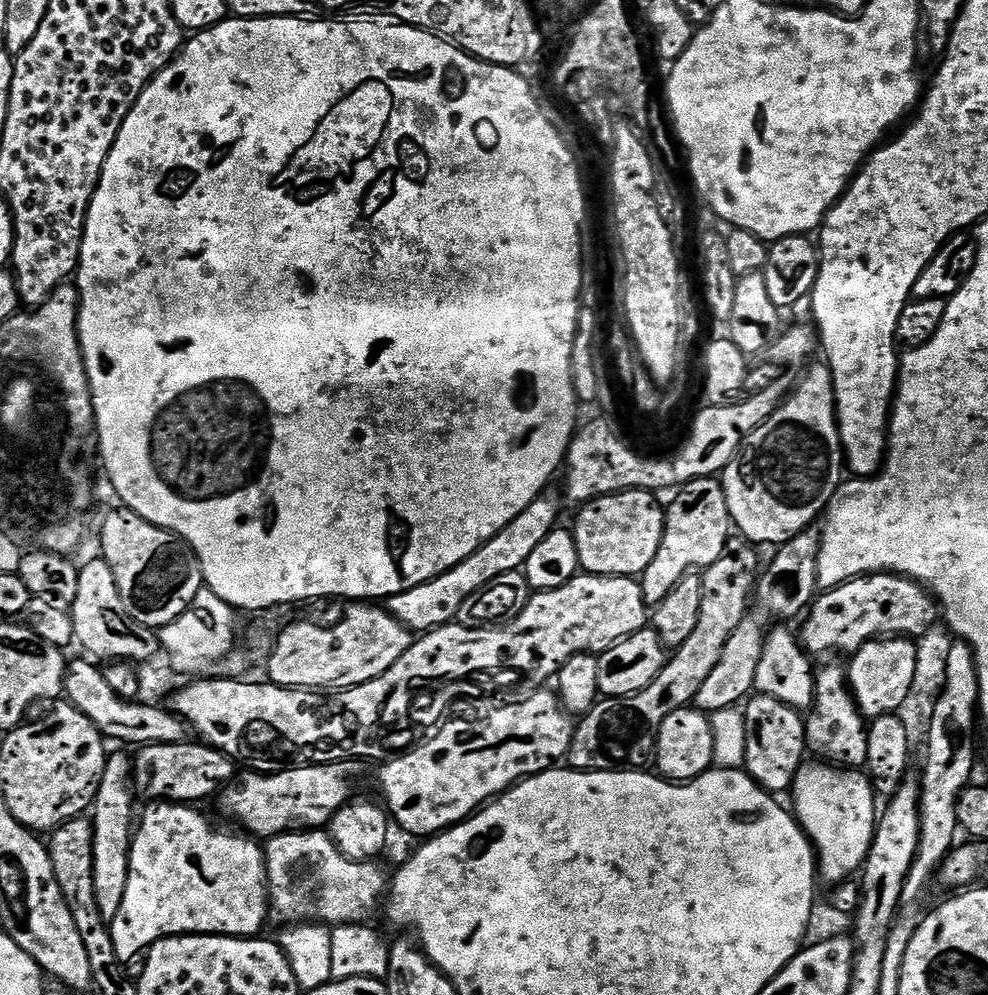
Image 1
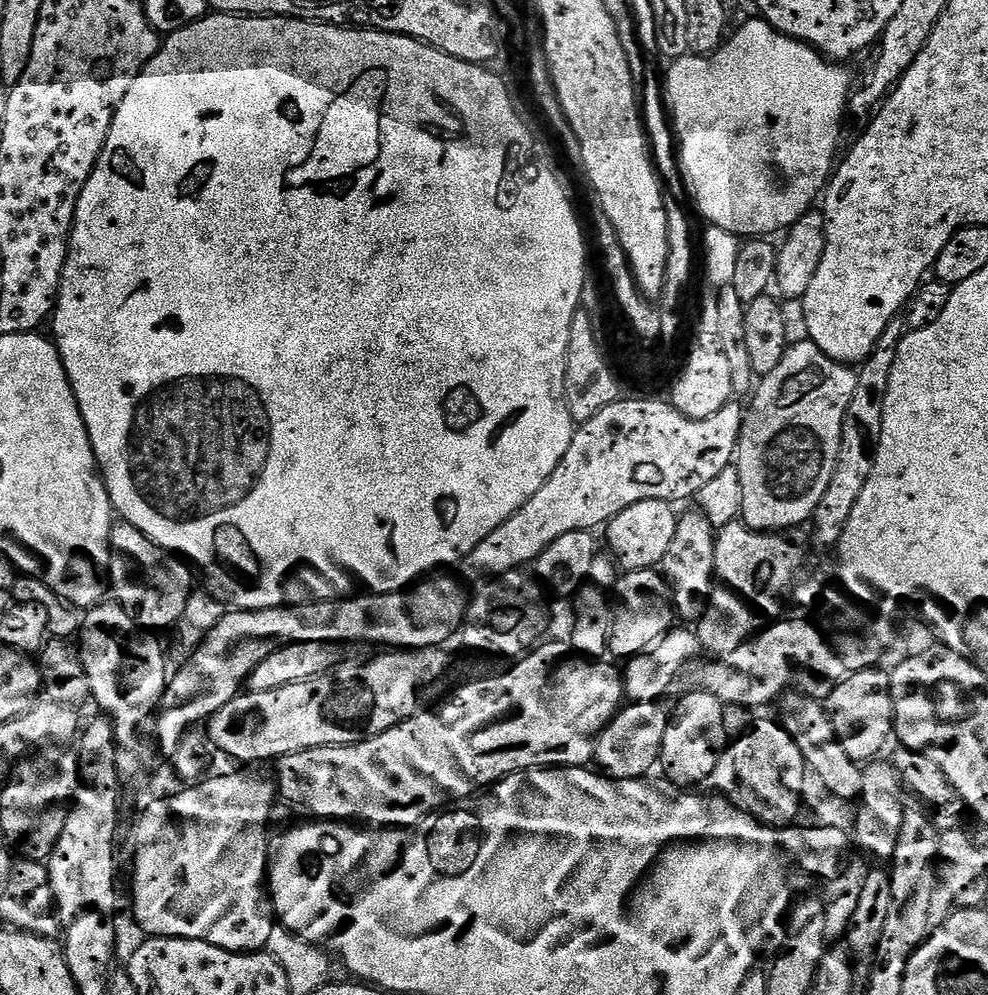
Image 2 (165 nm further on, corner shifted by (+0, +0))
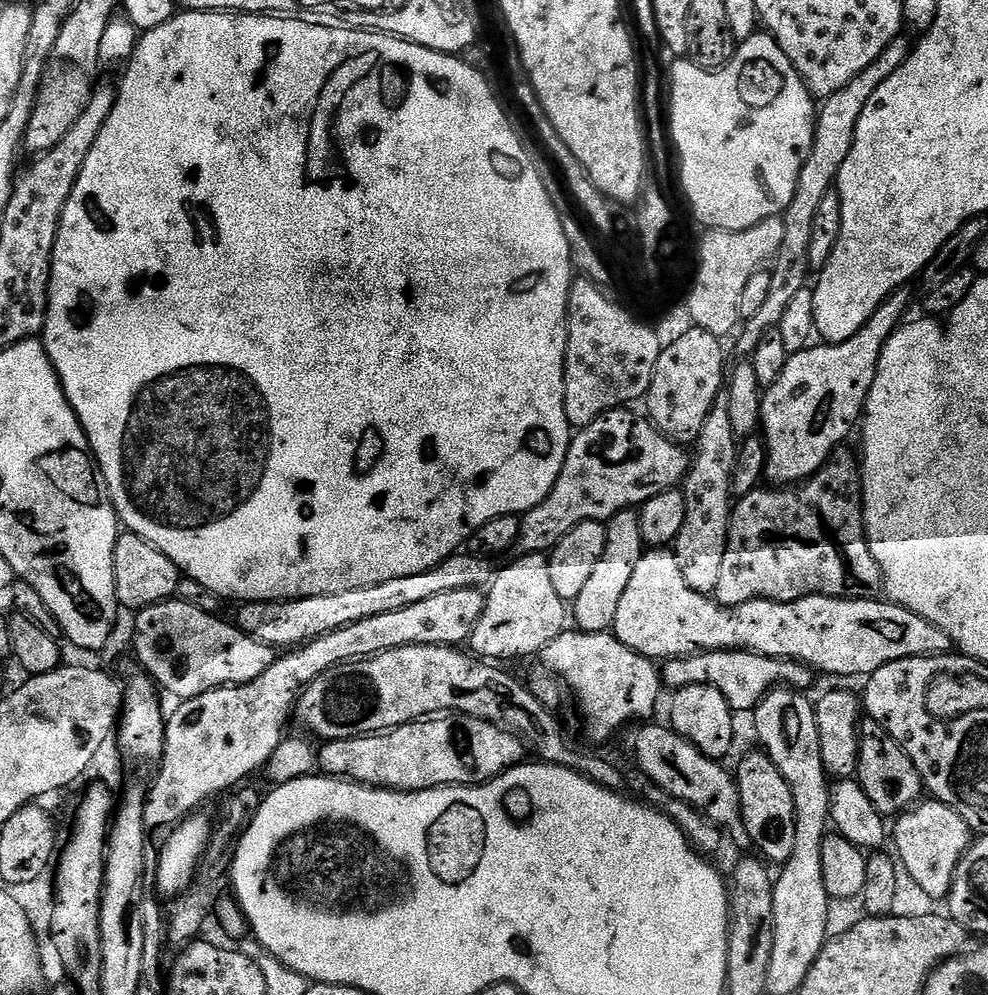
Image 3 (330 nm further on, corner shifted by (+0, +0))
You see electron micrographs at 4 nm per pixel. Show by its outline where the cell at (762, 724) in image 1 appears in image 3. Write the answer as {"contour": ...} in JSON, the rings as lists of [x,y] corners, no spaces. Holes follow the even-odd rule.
{"contour":[[[763,751],[752,752],[734,772],[737,789],[740,791],[741,819],[749,832],[755,851],[765,861],[773,860],[782,866],[794,854],[794,794],[782,778],[778,766]]]}

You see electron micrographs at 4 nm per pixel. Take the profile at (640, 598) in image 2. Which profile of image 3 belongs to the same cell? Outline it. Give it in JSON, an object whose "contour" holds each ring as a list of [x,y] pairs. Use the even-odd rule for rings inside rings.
{"contour":[[[672,550],[645,551],[626,585],[626,594],[622,594],[614,635],[627,648],[653,662],[676,660],[679,656],[693,656],[696,652],[753,652],[775,660],[795,660],[828,676],[861,678],[871,676],[890,662],[915,656],[947,656],[954,648],[946,630],[938,630],[938,626],[926,622],[926,618],[908,608],[880,598],[850,600],[843,596],[807,596],[793,604],[777,600],[751,600],[737,608],[724,608],[712,596],[703,596],[686,586],[686,578],[682,578],[678,558]]]}

